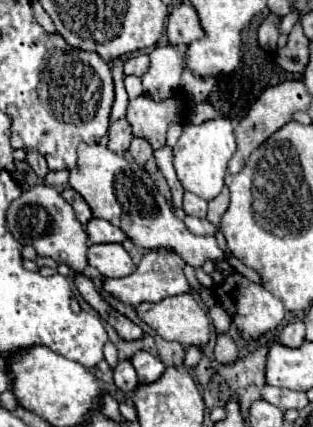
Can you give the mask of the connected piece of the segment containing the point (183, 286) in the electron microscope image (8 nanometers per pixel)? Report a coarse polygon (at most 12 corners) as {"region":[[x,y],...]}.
{"region":[[170,249],[148,251],[136,271],[104,279],[124,305],[190,293],[184,261]]}

